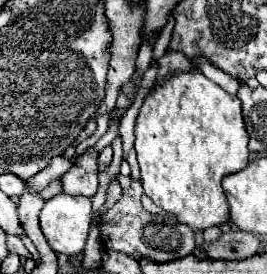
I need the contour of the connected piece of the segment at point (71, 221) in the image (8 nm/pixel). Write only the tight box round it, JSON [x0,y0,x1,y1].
[40,194,92,254]

